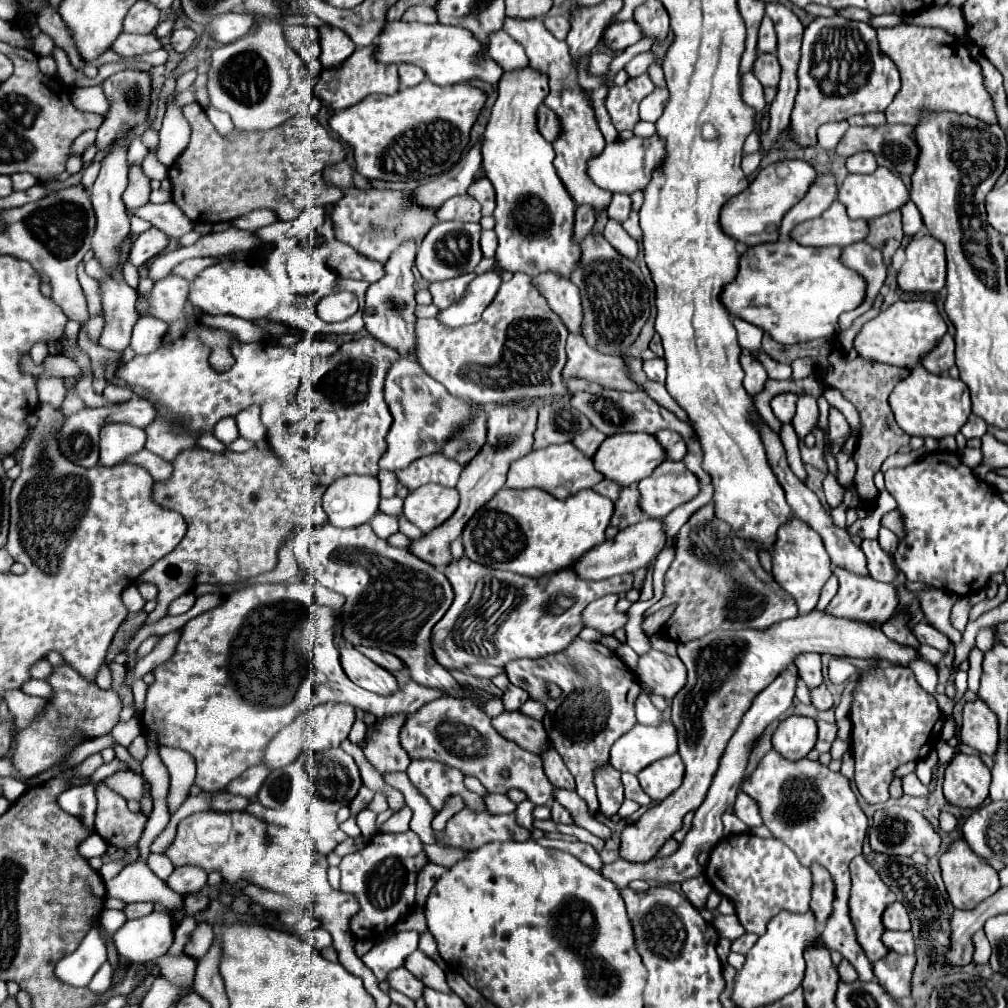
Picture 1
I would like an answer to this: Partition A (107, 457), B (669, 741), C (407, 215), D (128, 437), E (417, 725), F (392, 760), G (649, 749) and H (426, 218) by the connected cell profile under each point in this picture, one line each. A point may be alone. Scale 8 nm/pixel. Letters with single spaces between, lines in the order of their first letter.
A D
B G
C H
E
F

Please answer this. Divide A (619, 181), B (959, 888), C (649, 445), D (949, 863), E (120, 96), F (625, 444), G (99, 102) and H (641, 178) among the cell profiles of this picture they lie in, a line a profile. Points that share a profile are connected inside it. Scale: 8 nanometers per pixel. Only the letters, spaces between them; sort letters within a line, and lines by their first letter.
A H
B D
C F
E
G

